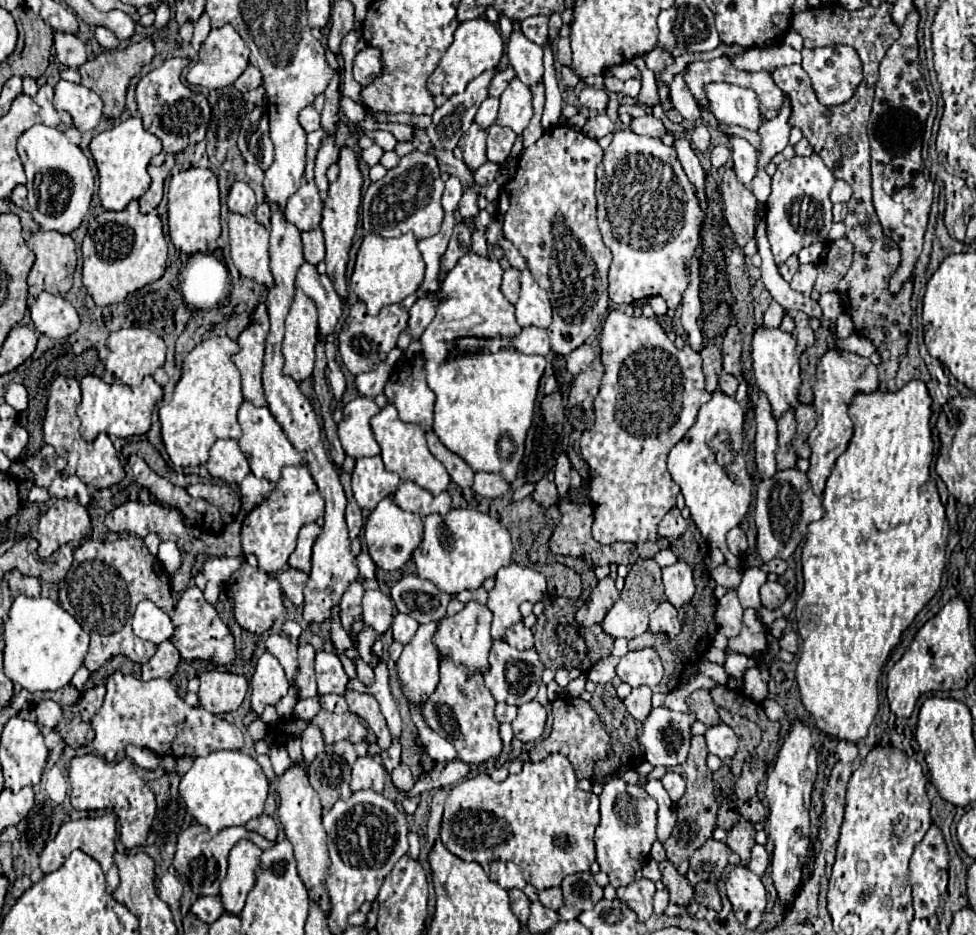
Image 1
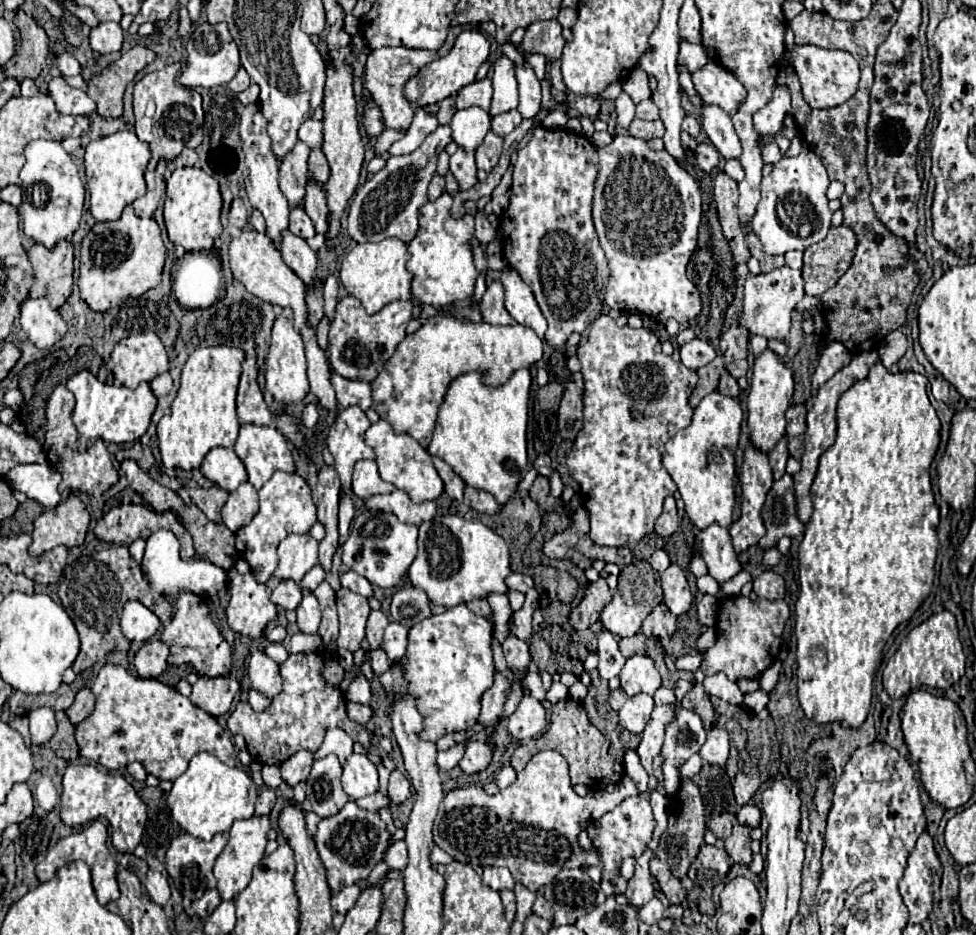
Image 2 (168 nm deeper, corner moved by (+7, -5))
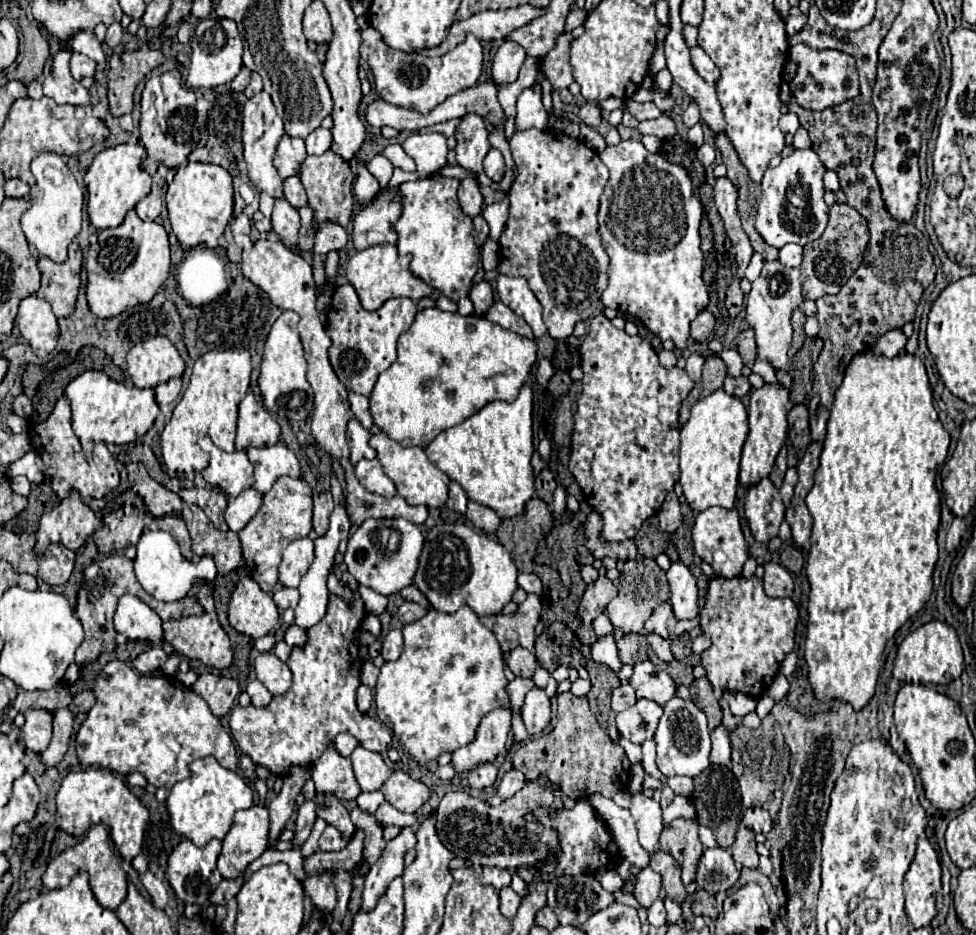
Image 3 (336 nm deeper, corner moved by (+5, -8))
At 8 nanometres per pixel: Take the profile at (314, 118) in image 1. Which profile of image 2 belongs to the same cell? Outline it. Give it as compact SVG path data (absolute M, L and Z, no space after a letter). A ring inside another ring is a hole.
M305 120L299 128L299 140L303 140L309 148L321 148L323 144L323 124L319 120Z

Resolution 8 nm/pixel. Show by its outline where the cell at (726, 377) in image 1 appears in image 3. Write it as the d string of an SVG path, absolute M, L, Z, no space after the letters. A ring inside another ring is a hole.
M727 375L723 389L725 389L727 393L735 395L735 397L743 397L743 395L747 395L747 393L751 391L751 385L749 385L747 377L743 377L743 375L739 375L739 377L731 377L731 375Z

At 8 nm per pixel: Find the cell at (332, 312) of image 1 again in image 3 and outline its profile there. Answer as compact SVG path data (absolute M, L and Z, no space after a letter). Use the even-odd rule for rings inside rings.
M285 197L275 199L271 223L273 223L275 233L283 239L283 243L297 243L299 211Z

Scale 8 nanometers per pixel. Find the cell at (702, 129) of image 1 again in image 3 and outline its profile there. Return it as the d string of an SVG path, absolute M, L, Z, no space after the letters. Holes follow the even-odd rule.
M691 101L689 103L689 107L683 111L683 121L685 121L685 125L687 127L693 127L695 123L699 123L699 107L695 105L695 101Z

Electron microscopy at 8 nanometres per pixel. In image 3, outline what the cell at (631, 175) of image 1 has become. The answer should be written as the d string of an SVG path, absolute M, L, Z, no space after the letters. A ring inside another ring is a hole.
M637 139L607 147L599 157L611 171L599 209L603 249L611 259L609 281L601 301L605 307L637 317L661 341L673 339L677 349L685 349L689 343L689 323L709 303L701 277L701 201L695 197L691 179L681 165L649 153Z

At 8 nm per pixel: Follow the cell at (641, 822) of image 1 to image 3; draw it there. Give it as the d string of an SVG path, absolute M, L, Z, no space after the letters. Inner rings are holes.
M637 793L637 795L633 795L631 815L637 821L641 847L645 847L649 853L657 851L659 849L659 835L663 829L661 805L655 799L649 799L643 793Z

